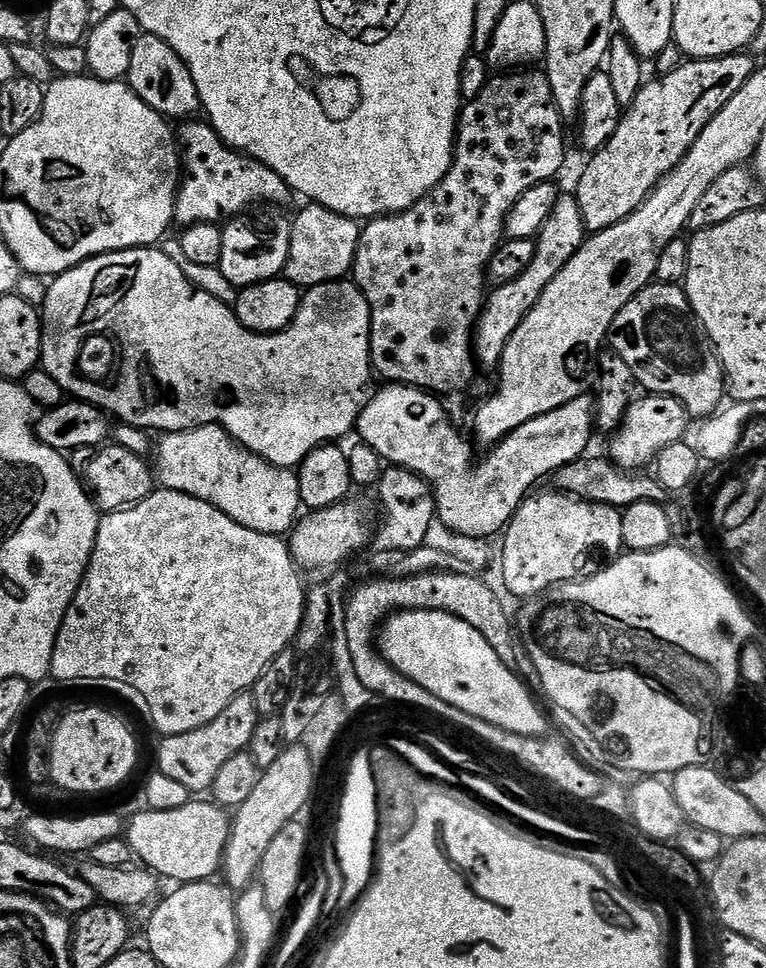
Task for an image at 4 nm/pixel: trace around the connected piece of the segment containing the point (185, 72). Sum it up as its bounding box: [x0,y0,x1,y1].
[126,34,201,118]

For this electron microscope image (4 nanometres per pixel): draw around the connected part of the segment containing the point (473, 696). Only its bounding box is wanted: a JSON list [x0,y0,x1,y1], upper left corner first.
[378,608,548,738]

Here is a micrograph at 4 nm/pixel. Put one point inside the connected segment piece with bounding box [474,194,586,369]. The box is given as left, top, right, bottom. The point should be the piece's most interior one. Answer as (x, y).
(505, 308)

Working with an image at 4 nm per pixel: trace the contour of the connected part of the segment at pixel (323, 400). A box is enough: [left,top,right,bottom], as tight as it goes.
[40,246,374,469]

